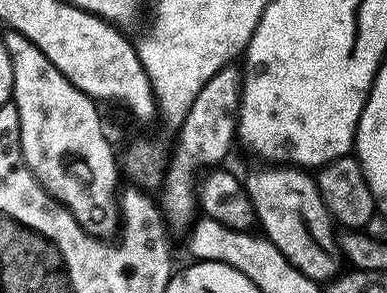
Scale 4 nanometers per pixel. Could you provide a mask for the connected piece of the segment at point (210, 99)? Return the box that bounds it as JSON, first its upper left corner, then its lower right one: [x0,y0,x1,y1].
[157,64,243,230]

